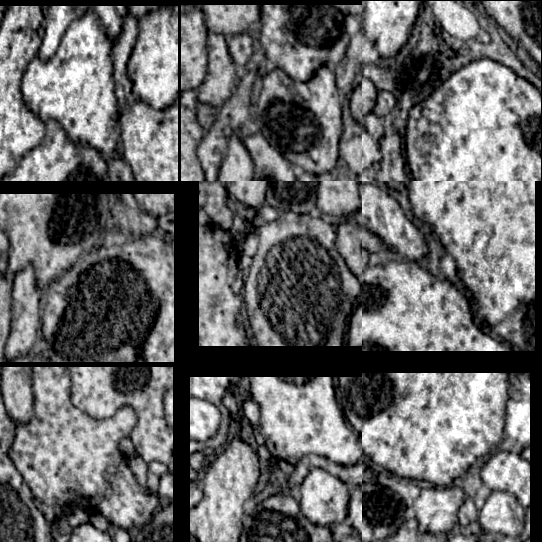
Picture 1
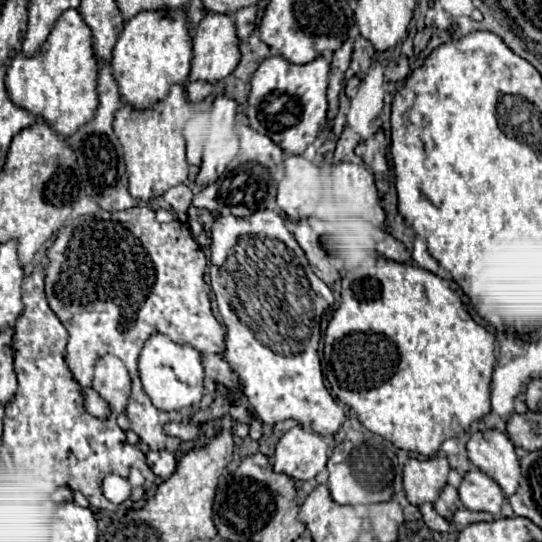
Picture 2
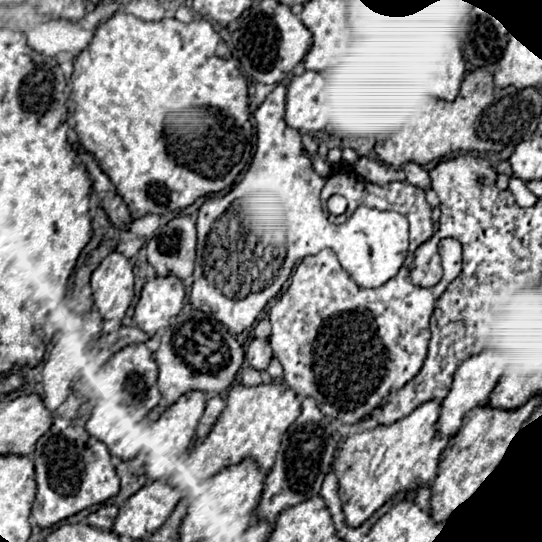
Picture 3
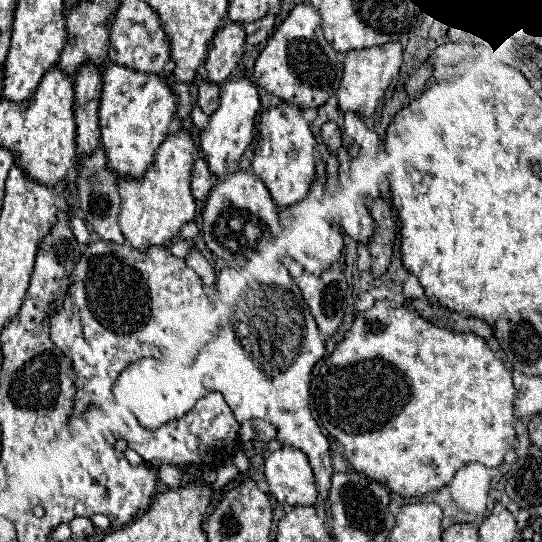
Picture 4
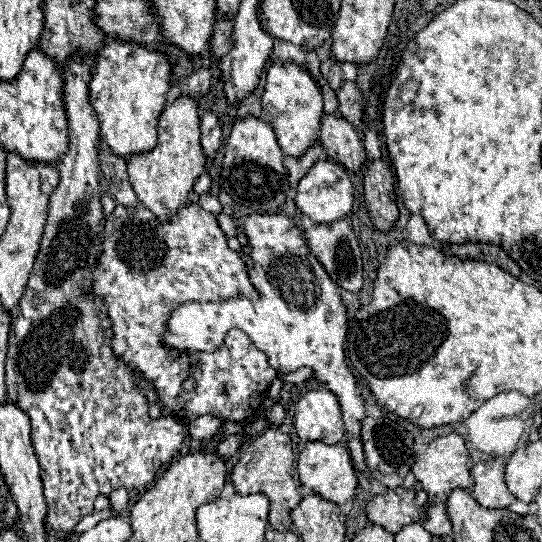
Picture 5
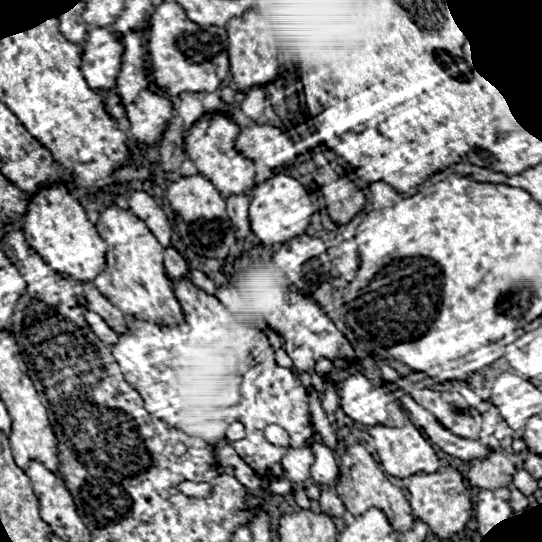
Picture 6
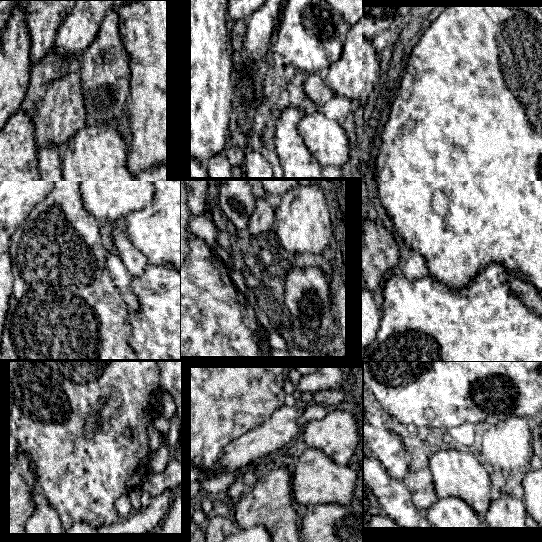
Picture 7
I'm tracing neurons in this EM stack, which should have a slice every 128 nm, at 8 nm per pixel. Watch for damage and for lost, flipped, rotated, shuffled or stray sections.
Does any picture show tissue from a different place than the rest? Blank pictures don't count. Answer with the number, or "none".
none

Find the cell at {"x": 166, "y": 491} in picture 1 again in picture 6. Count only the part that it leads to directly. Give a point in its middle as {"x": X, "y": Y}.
{"x": 296, "y": 464}

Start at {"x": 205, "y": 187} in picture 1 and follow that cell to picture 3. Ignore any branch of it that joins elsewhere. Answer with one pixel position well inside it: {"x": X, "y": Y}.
{"x": 250, "y": 376}

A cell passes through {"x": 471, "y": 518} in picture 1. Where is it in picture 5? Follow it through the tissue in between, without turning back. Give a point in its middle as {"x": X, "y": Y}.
{"x": 438, "y": 523}

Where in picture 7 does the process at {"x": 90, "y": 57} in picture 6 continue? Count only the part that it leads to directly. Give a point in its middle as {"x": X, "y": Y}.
{"x": 243, "y": 2}

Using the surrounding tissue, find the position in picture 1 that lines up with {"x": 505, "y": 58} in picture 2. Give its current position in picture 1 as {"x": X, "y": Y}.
{"x": 517, "y": 75}

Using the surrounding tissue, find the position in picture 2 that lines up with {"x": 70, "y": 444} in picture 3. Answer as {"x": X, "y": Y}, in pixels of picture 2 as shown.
{"x": 328, "y": 43}

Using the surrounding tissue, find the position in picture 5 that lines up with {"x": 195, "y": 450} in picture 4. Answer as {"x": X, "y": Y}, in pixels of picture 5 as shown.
{"x": 220, "y": 398}

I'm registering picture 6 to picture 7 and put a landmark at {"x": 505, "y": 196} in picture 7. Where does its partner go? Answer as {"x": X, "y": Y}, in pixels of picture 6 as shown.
{"x": 425, "y": 101}

